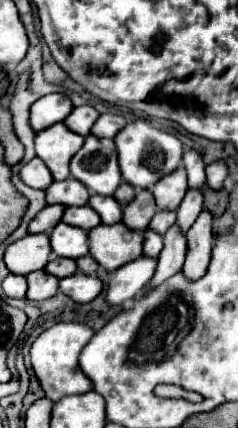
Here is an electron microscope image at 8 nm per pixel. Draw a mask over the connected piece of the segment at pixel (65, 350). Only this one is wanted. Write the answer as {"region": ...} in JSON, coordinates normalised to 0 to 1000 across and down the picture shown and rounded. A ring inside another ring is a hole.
{"region":[[[252,750],[151,787],[151,797],[134,801],[134,815],[126,815],[126,839],[134,839],[134,857],[151,867],[151,881],[168,886],[168,900],[193,914],[193,928],[252,937],[277,923],[361,918],[387,909],[378,886],[353,876],[353,867],[336,862],[336,848],[328,848],[328,829],[353,815],[353,806],[378,797],[387,783],[395,783],[395,773],[353,755]]]}

